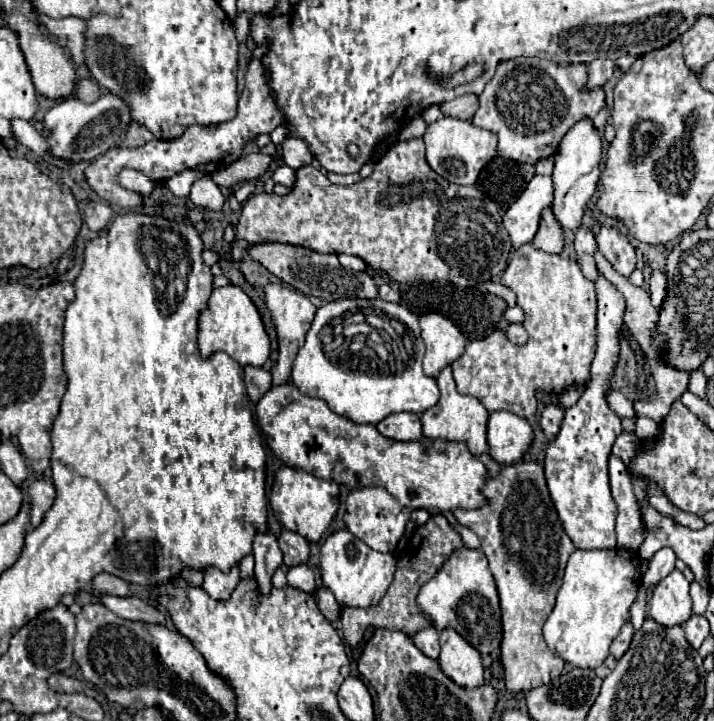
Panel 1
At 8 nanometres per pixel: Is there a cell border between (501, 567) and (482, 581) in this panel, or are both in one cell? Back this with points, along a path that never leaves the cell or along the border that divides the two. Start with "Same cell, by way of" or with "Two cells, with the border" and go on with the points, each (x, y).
Two cells, with the border (480, 548), (488, 557), (489, 567), (492, 571), (500, 599), (500, 606), (502, 611), (503, 636), (501, 651), (499, 654)

